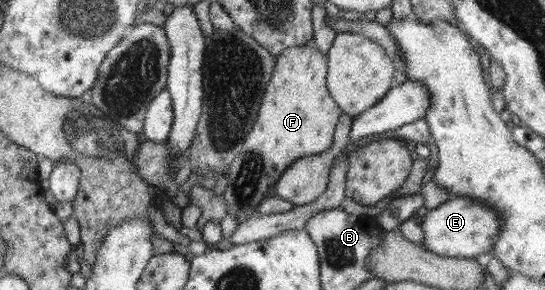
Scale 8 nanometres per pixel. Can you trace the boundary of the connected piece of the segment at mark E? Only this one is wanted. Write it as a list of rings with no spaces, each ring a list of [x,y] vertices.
[[[450,197],[436,209],[429,210],[420,227],[424,233],[422,248],[425,250],[439,257],[484,260],[501,232],[502,220],[487,205],[473,200],[472,197]]]

